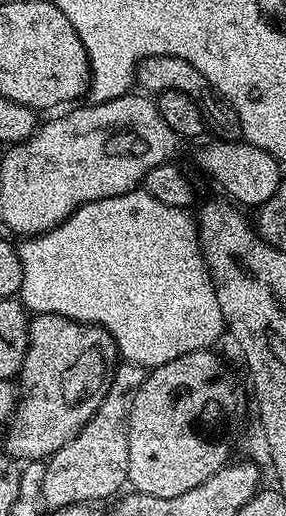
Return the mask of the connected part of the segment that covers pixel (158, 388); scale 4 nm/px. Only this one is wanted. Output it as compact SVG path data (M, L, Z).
M212 348L196 349L187 355L179 355L179 359L171 359L171 363L163 363L158 369L152 370L146 376L144 383L133 400L133 406L129 412L129 479L128 484L136 492L143 495L159 495L163 499L171 499L175 495L183 495L183 491L191 491L191 487L199 487L211 475L215 475L226 465L230 464L234 456L233 448L237 445L237 436L241 433L241 424L245 421L245 401L241 398L241 389L233 378L233 373L213 354Z

